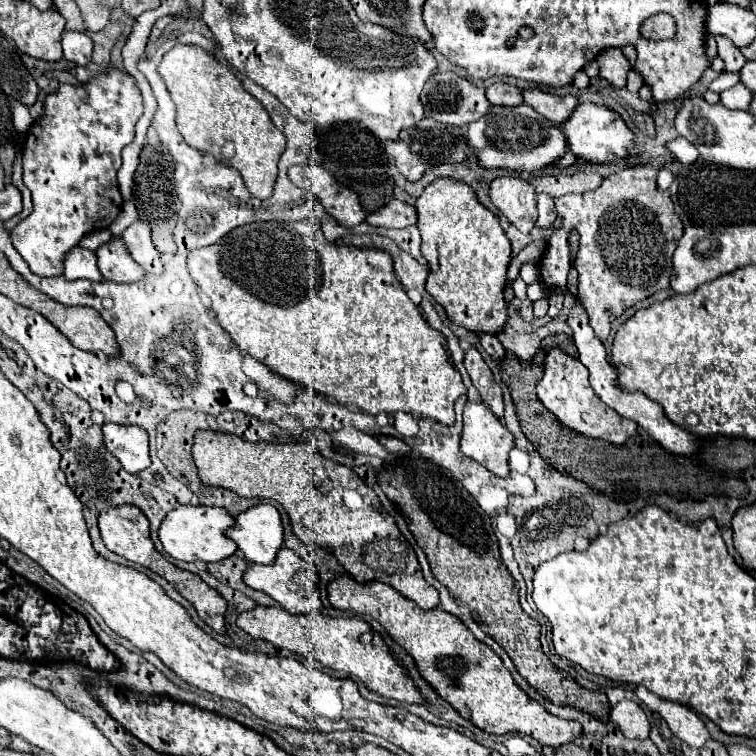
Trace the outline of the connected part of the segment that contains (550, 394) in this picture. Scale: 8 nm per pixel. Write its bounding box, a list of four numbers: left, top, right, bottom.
[536,348,636,444]

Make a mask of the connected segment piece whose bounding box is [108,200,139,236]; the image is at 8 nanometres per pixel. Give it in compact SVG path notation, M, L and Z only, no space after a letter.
M132 200L125 201L120 216L108 227L114 236L120 236L122 232L138 219L138 211Z

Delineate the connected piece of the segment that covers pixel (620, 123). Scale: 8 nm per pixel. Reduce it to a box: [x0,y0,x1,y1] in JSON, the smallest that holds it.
[562,102,634,164]

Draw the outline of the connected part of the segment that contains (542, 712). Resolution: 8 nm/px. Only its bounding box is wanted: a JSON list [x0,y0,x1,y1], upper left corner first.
[328,574,582,748]

